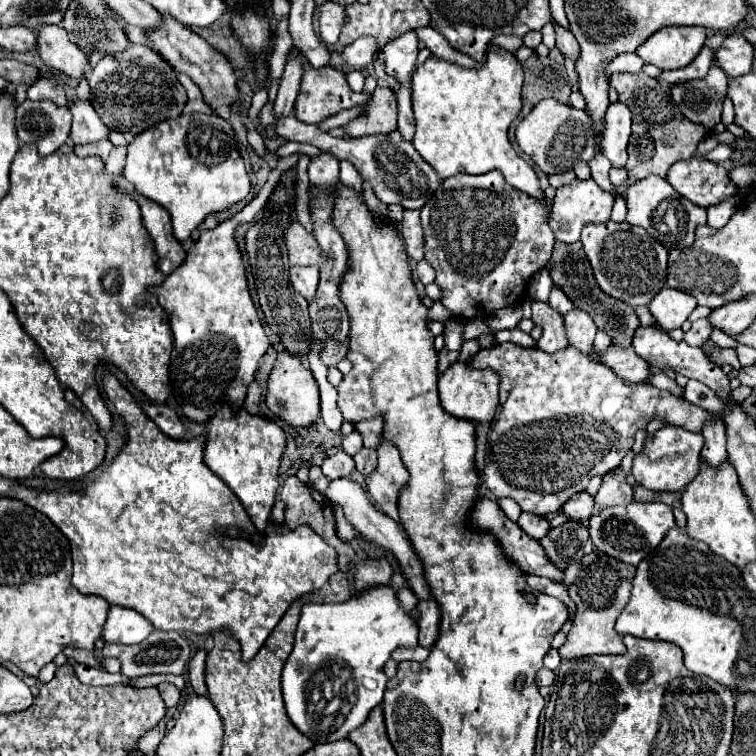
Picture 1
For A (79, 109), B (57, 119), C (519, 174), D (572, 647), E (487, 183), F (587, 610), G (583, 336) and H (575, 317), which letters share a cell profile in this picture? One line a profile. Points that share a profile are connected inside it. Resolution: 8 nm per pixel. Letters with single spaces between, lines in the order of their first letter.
A
B
C
D F
E
G H

